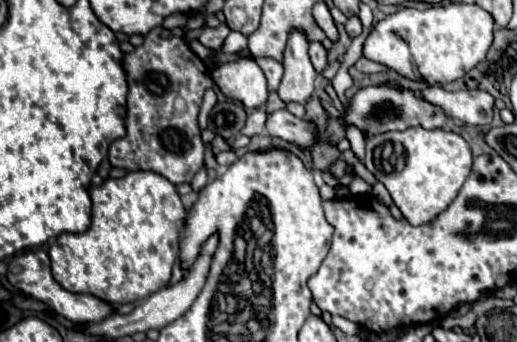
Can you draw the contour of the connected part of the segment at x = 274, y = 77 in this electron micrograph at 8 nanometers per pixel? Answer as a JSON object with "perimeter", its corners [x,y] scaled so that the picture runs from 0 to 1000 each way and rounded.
{"perimeter":[[[499,167],[495,184],[503,190],[503,202],[511,208],[518,231],[518,266],[530,272],[538,260],[538,243],[545,237],[545,184],[538,184],[534,173],[518,173],[518,167]]]}

